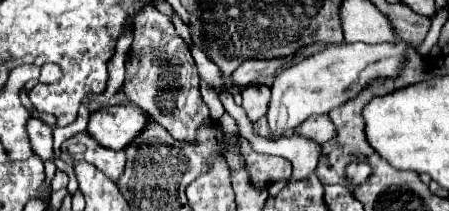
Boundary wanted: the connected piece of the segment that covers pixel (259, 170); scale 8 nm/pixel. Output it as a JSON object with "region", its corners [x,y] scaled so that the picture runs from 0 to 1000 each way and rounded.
{"region":[[[530,649],[526,678],[539,706],[539,735],[548,754],[548,810],[557,820],[557,848],[570,886],[592,886],[592,877],[601,886],[606,867],[650,829],[650,791],[641,791],[646,782],[641,754],[610,735],[579,735],[557,697],[552,659],[543,649]]]}

